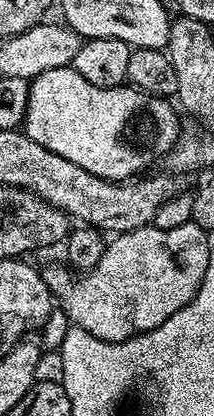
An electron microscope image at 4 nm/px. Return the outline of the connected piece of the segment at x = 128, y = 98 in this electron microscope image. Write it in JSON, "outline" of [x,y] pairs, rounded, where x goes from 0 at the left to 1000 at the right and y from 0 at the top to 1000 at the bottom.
{"outline":[[[341,156],[243,163],[140,197],[112,317],[150,337],[168,337],[168,346],[224,356],[262,375],[299,375],[299,385],[336,385],[336,394],[374,394],[374,404],[449,423],[565,442],[678,421],[696,411],[682,406],[715,389],[738,389],[752,380],[762,387],[832,344],[836,267],[808,252],[794,257],[794,250],[771,236],[640,216],[603,202],[542,212],[449,212],[449,202],[411,202],[411,192],[393,192],[393,183],[374,183]]]}

